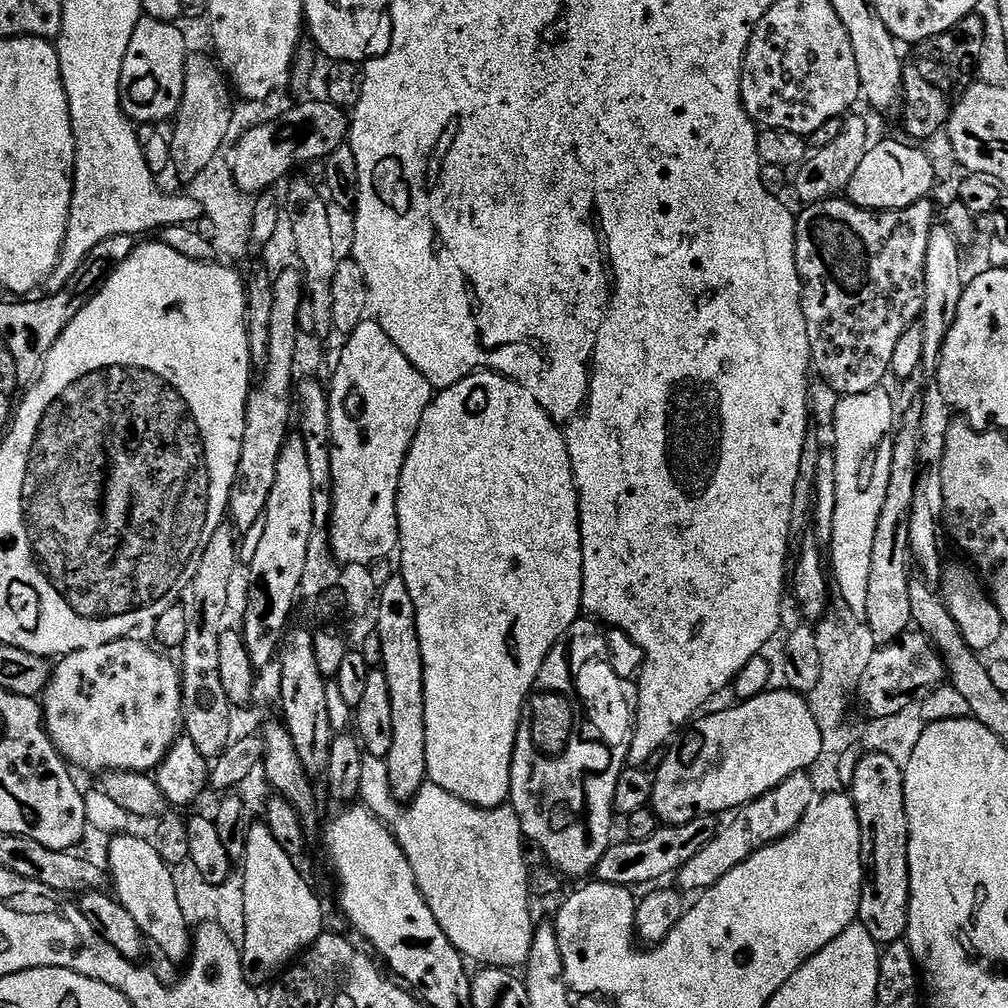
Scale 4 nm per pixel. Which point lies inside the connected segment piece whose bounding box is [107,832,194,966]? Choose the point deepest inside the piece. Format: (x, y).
(144, 883)

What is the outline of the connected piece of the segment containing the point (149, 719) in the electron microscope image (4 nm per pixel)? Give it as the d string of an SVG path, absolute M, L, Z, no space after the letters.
M125 638L115 640L106 646L98 646L90 650L72 652L63 657L53 667L52 678L48 682L48 687L42 693L42 707L44 710L44 726L48 729L48 737L52 740L52 745L60 751L60 755L73 769L85 768L88 772L147 772L159 768L160 763L166 758L166 754L177 740L181 739L184 732L184 684L180 680L180 670L175 659L172 660L163 651L157 650L151 643L143 644L140 638Z

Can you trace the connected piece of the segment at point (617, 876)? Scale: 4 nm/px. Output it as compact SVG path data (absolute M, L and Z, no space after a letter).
M703 816L697 820L691 820L688 824L679 826L662 826L653 836L646 838L646 842L632 842L622 840L609 845L606 854L602 856L594 869L595 879L601 884L622 885L634 888L636 884L648 884L651 880L660 880L663 876L679 873L680 867L706 842L710 842L718 831L717 821L710 816Z

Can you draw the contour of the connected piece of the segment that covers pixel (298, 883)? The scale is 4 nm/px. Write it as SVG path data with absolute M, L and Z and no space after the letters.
M263 822L253 823L248 832L246 842L246 854L242 861L242 879L245 886L246 896L246 944L242 949L244 973L248 983L253 986L261 986L267 980L275 981L299 957L307 953L318 937L326 931L324 925L324 908L316 897L316 892L304 881L304 876L299 872L297 861L291 860L278 846L278 838L268 829Z

